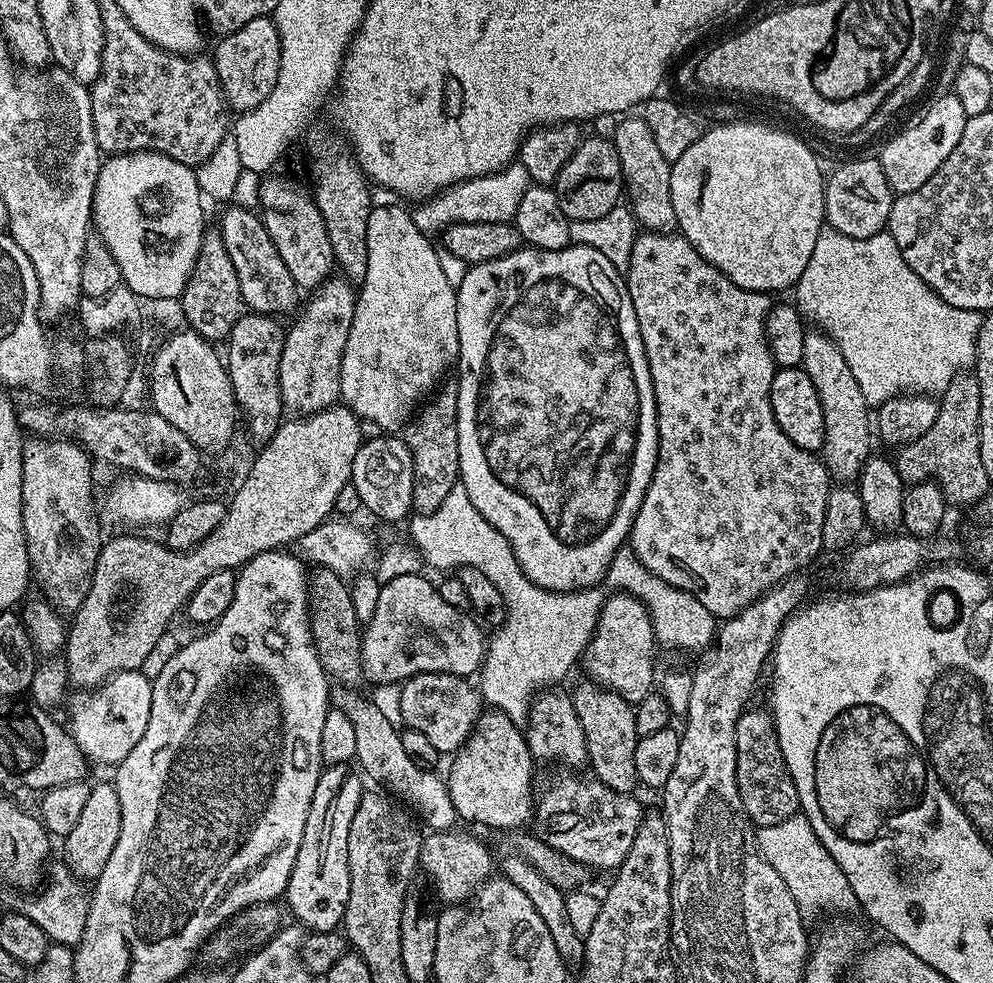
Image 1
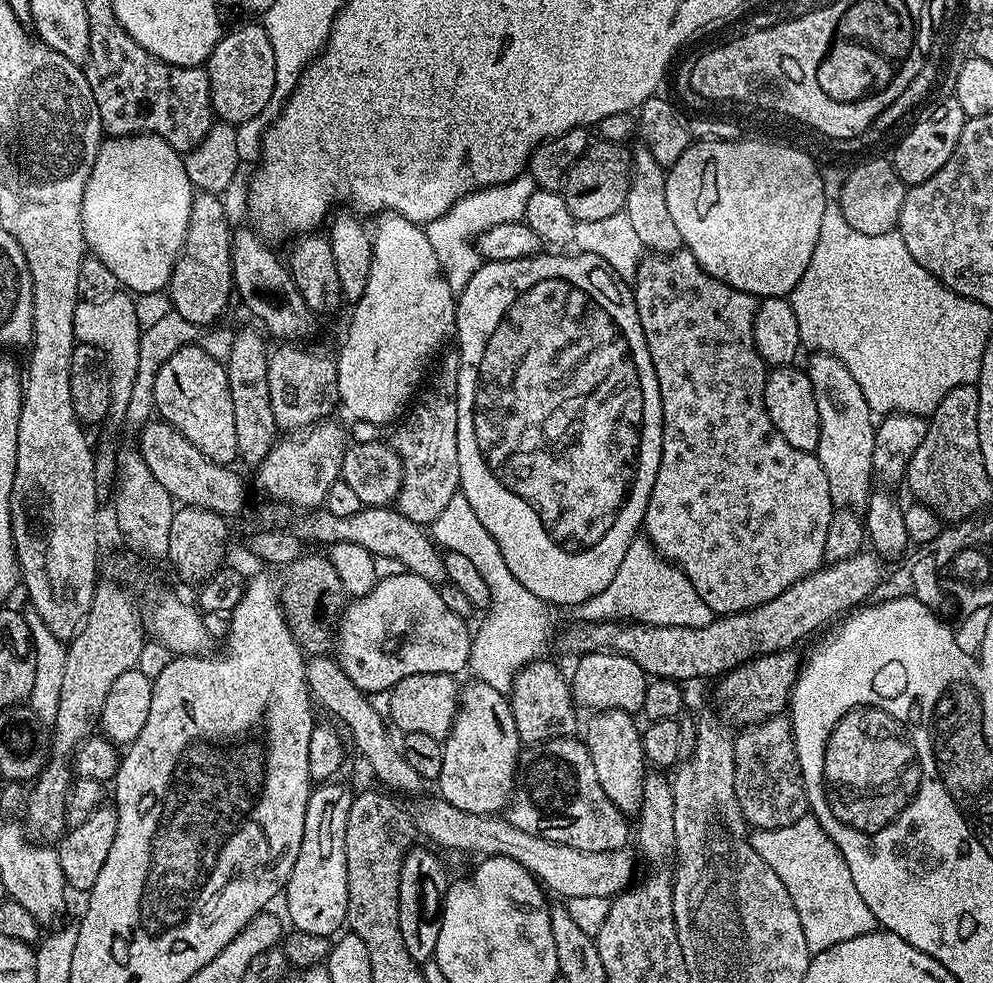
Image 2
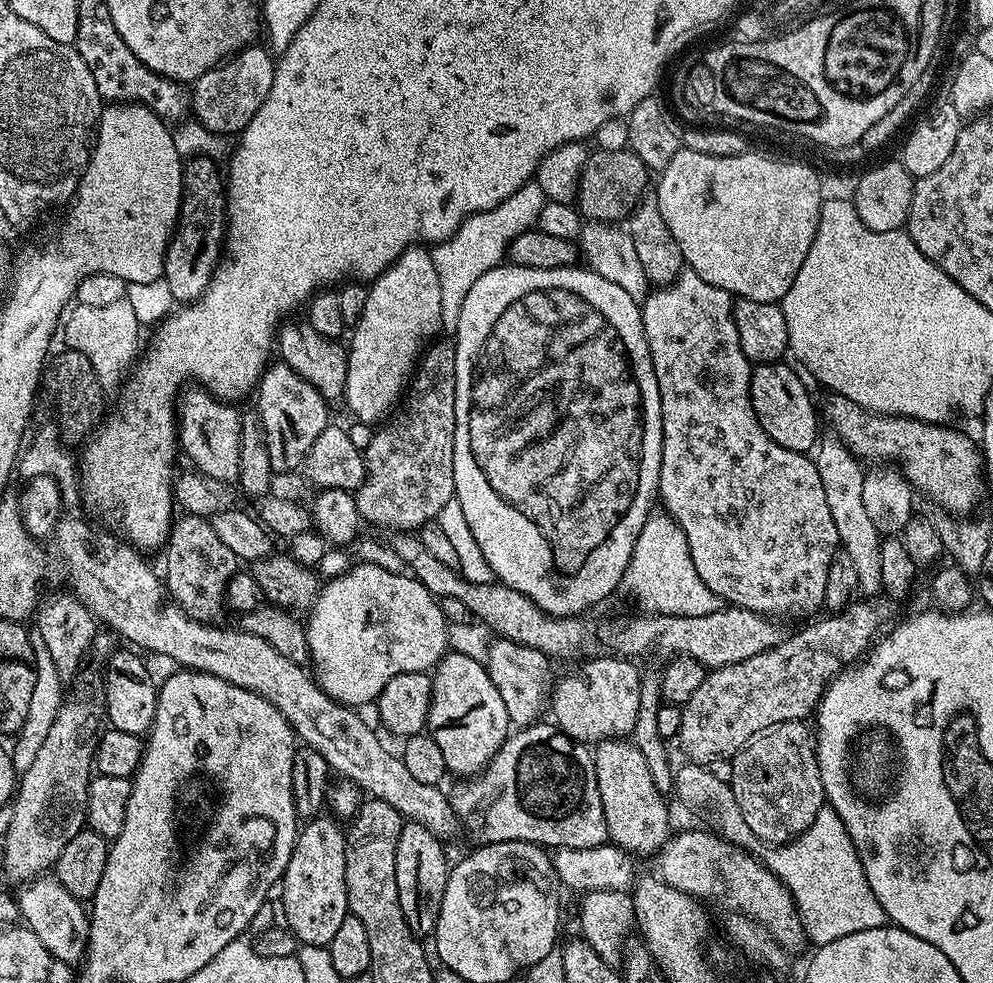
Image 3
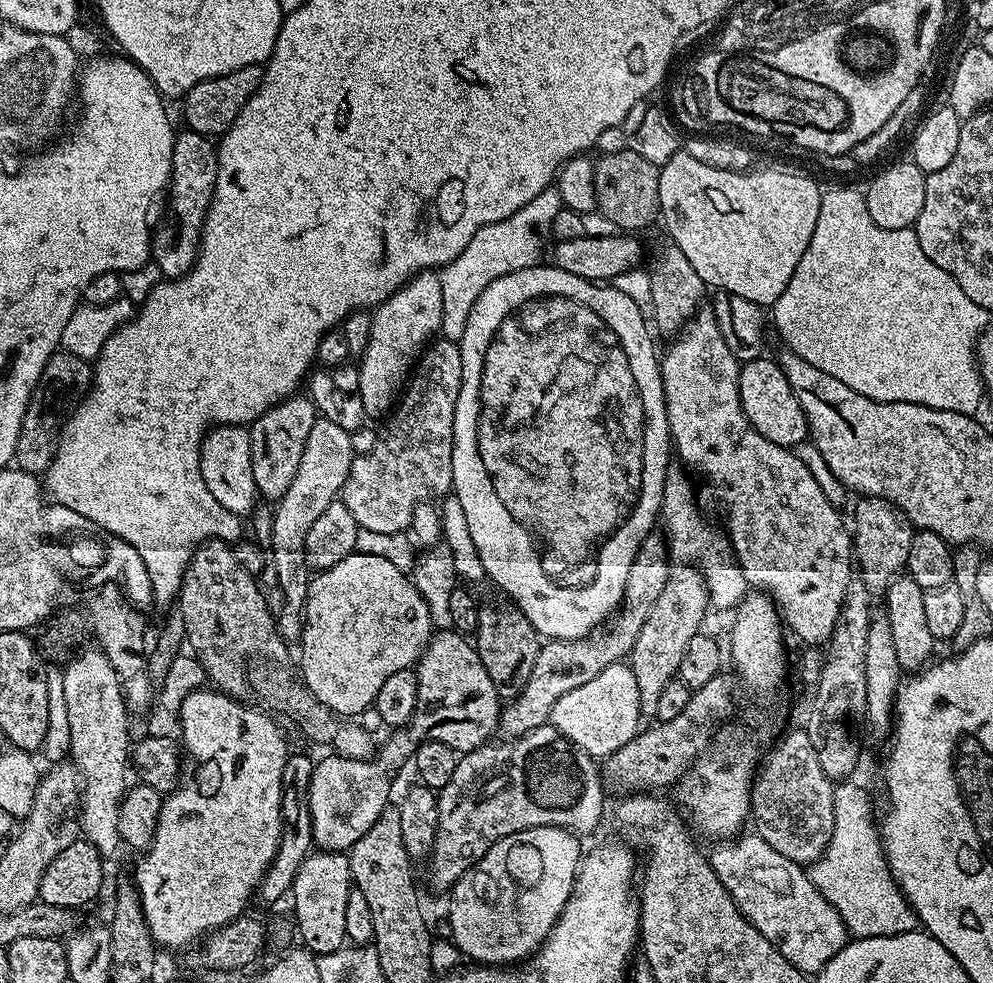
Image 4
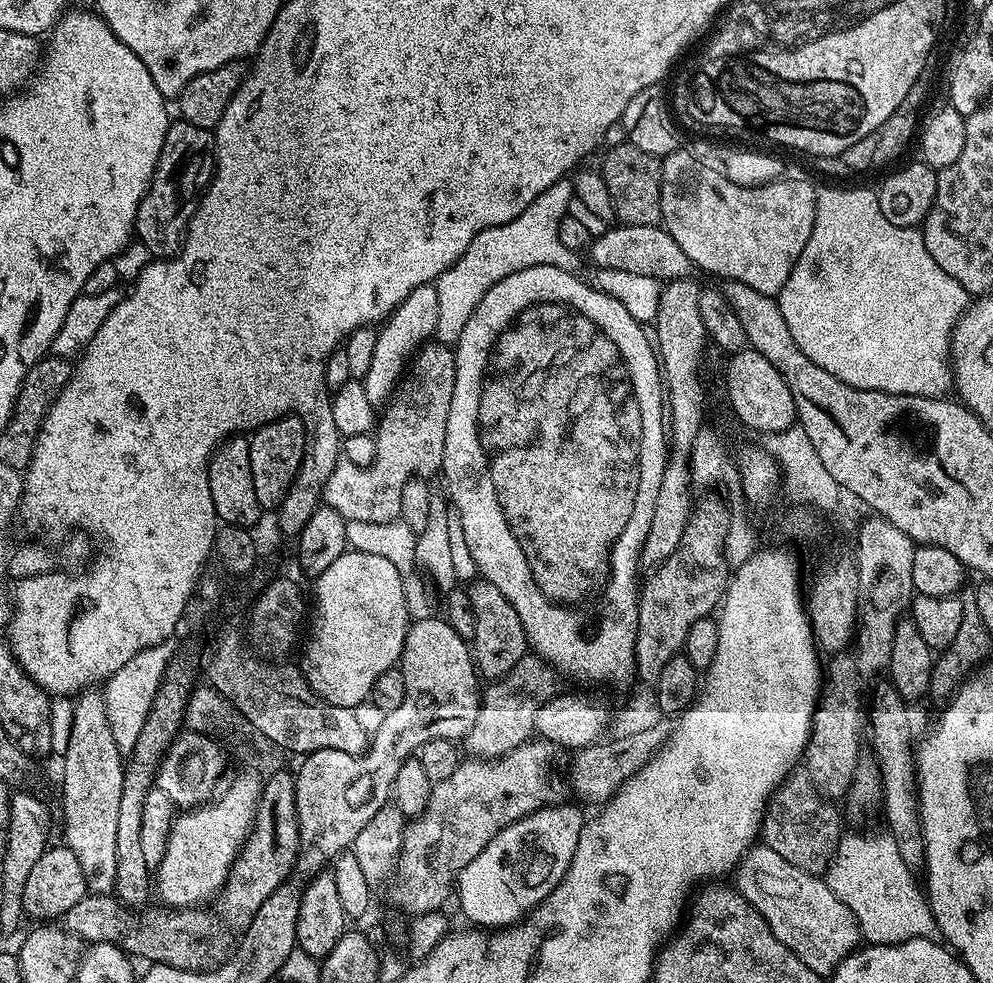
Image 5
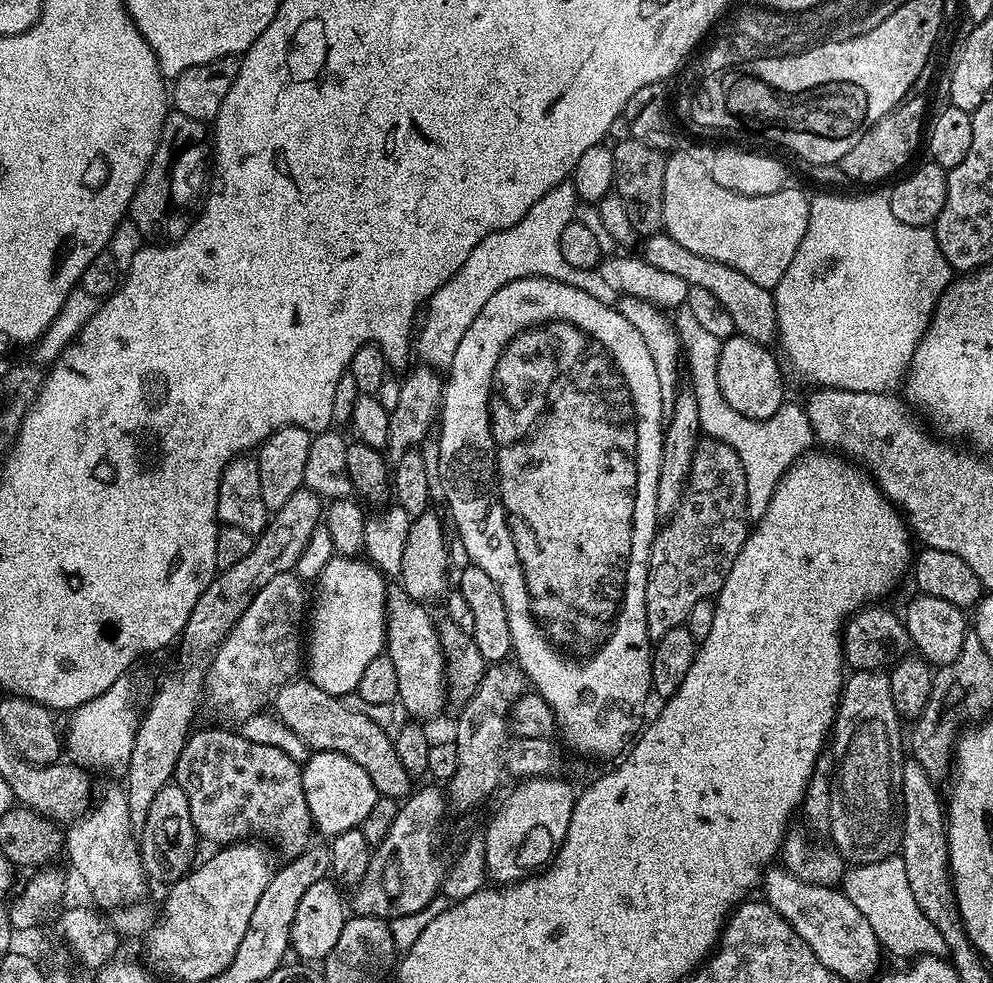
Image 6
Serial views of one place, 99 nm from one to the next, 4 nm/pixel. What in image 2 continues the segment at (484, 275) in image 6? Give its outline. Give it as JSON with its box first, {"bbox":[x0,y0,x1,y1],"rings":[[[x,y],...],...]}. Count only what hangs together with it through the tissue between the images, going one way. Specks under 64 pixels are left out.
{"bbox":[424,174,537,294],"rings":[[[527,174],[518,175],[505,184],[479,188],[476,192],[458,198],[454,206],[442,214],[442,218],[434,218],[434,222],[424,228],[426,238],[430,238],[430,247],[438,258],[438,266],[453,294],[466,290],[466,282],[470,282],[470,278],[474,278],[480,269],[482,261],[476,253],[476,237],[492,226],[502,226],[502,222],[523,220],[526,202],[530,202],[530,194],[537,190],[534,178]]]}

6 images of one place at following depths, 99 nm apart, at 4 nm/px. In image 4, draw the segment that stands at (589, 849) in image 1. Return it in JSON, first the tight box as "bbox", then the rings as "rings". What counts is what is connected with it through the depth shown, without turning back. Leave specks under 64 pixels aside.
{"bbox":[427,723,604,893],"rings":[[[551,723],[538,726],[526,734],[505,739],[504,744],[489,742],[473,752],[463,753],[454,766],[454,778],[439,789],[440,825],[434,846],[427,857],[428,880],[438,891],[447,893],[502,838],[534,826],[558,826],[568,832],[592,832],[604,816],[602,772],[597,761],[571,744]]]}

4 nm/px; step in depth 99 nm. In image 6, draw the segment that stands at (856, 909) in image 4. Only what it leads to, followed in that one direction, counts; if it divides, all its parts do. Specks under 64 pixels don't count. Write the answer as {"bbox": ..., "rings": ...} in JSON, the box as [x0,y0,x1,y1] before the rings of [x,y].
{"bbox":[842,854,948,958],"rings":[[[898,854],[882,858],[878,862],[849,867],[844,873],[842,891],[846,898],[850,898],[850,902],[854,902],[854,906],[858,906],[858,910],[862,910],[862,915],[866,922],[870,922],[885,953],[893,952],[896,956],[908,956],[907,958],[919,958],[923,955],[943,957],[947,953],[948,947],[946,942],[942,942],[942,934],[938,934],[934,922],[930,922],[930,918],[926,918],[922,910],[918,910],[918,902],[914,902],[914,890],[910,890],[910,882],[906,882],[906,866]]]}

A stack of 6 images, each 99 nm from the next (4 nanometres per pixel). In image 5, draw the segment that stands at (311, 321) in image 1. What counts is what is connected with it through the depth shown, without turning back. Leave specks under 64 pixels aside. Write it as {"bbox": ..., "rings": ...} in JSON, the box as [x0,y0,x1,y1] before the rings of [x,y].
{"bbox":[248,414,308,509],"rings":[[[291,414],[261,423],[257,428],[260,429],[254,434],[251,433],[248,442],[250,474],[254,474],[254,494],[258,494],[261,509],[279,509],[296,482],[296,476],[304,461],[304,448],[308,444],[308,437],[299,416]]]}

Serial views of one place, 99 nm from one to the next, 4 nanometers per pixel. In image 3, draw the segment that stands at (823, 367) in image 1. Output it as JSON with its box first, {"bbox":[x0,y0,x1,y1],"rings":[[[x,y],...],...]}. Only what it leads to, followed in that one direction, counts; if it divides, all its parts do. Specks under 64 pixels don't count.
{"bbox":[814,434,883,598],"rings":[[[828,434],[819,441],[817,445],[814,459],[816,461],[816,469],[822,483],[822,490],[825,491],[826,502],[829,503],[831,518],[834,519],[834,526],[838,529],[841,549],[847,552],[853,559],[854,570],[857,571],[856,579],[857,589],[859,593],[866,598],[877,597],[883,591],[882,580],[882,560],[881,560],[881,542],[882,533],[874,526],[874,522],[866,513],[866,506],[863,505],[863,487],[865,469],[859,458],[852,453],[850,448],[839,440],[834,434]]]}

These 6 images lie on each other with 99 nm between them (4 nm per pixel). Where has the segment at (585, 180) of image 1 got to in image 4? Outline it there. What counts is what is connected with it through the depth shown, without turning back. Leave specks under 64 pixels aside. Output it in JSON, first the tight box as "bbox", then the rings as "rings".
{"bbox":[594,151,660,233],"rings":[[[630,151],[618,154],[606,154],[595,161],[594,190],[596,191],[596,207],[598,211],[610,221],[614,222],[617,230],[627,230],[629,233],[639,233],[639,228],[648,228],[657,223],[660,216],[660,199],[658,198],[658,182],[660,181],[660,168],[655,164],[646,162],[642,154]]]}

